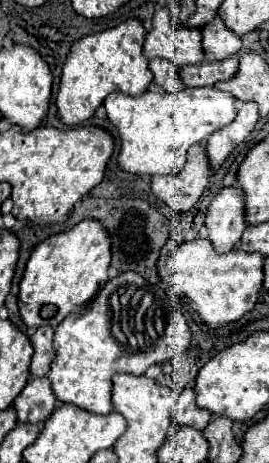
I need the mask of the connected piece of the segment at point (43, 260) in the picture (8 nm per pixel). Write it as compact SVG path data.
M82 221L76 229L62 231L42 241L26 263L24 277L20 281L18 307L26 327L58 327L70 313L82 309L108 281L110 265L110 241L108 233L96 225L96 221Z

